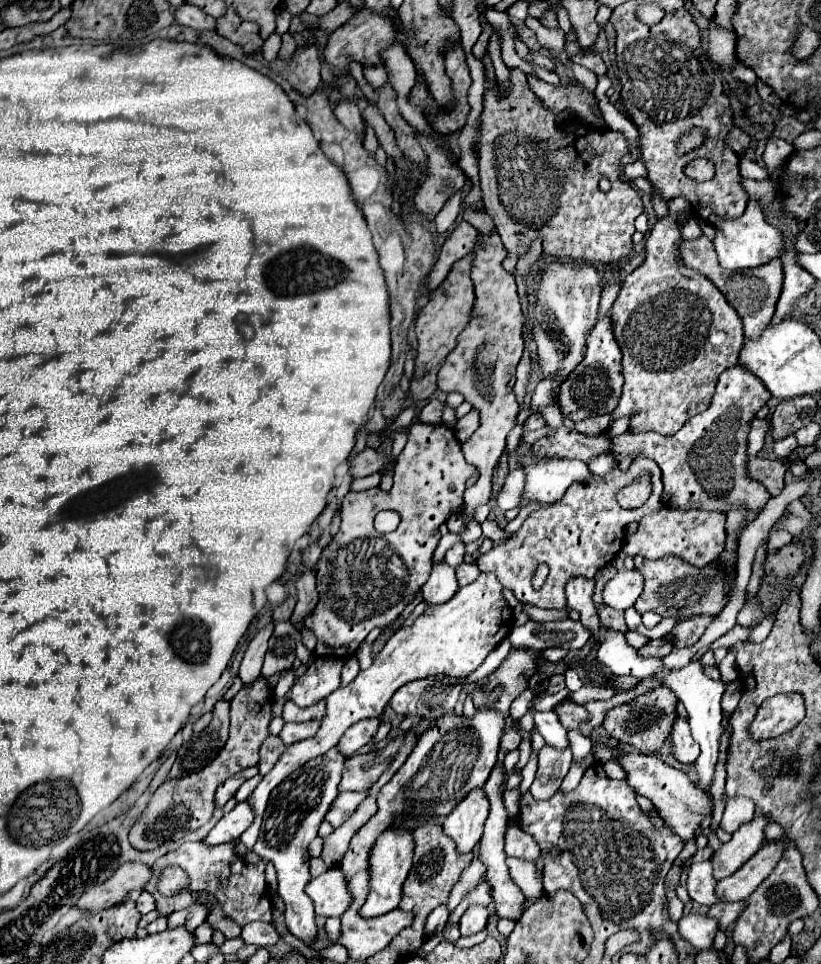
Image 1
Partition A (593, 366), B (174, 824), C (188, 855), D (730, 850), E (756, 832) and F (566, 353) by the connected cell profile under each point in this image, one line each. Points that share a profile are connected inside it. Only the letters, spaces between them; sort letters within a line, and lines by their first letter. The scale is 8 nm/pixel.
A
B
C
D E
F

